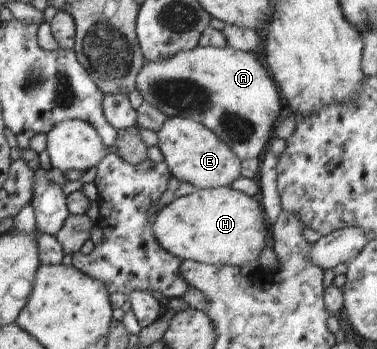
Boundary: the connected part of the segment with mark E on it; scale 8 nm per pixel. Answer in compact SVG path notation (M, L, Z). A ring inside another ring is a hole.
M180 116L168 117L167 123L157 132L157 148L162 152L165 164L172 176L192 184L196 189L230 187L241 177L241 160L235 156L228 145L220 141L214 132L202 124Z

